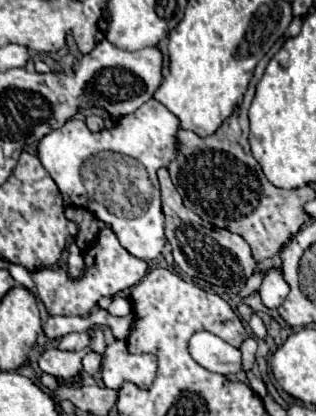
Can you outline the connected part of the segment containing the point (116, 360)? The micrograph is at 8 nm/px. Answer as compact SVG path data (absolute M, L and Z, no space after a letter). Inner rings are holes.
M115 340L107 346L101 364L101 380L107 388L119 390L123 382L133 382L141 388L149 386L155 378L157 360L151 354L133 356L123 340Z

